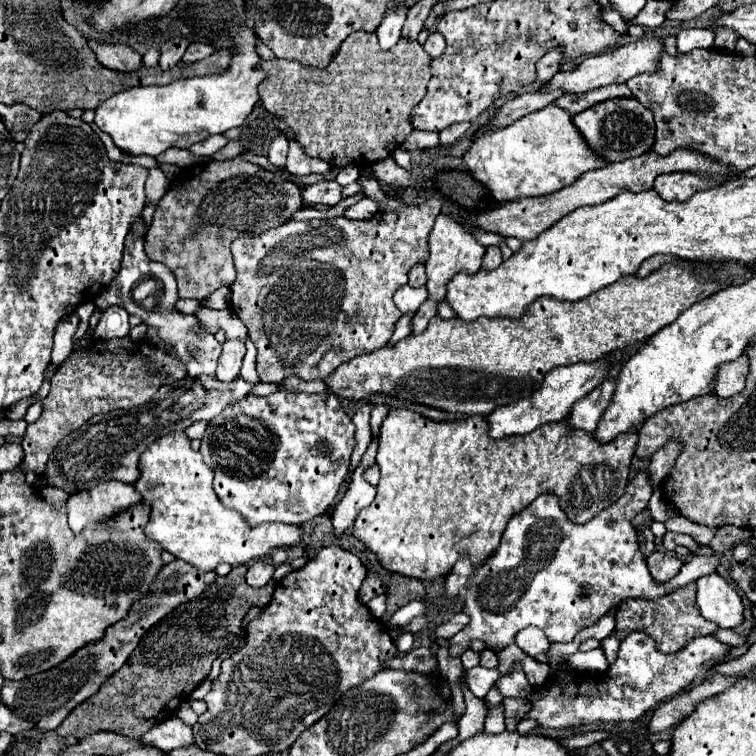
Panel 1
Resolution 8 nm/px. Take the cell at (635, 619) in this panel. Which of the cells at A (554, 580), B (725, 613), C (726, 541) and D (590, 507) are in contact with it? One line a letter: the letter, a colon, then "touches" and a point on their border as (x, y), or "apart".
A: touches (658, 598)
B: touches (700, 610)
C: apart
D: apart

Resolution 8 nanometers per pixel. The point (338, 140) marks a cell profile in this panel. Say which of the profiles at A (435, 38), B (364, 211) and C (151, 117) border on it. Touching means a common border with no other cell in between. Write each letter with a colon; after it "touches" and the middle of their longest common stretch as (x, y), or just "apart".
A: touches (427, 52)
B: apart
C: touches (261, 81)

